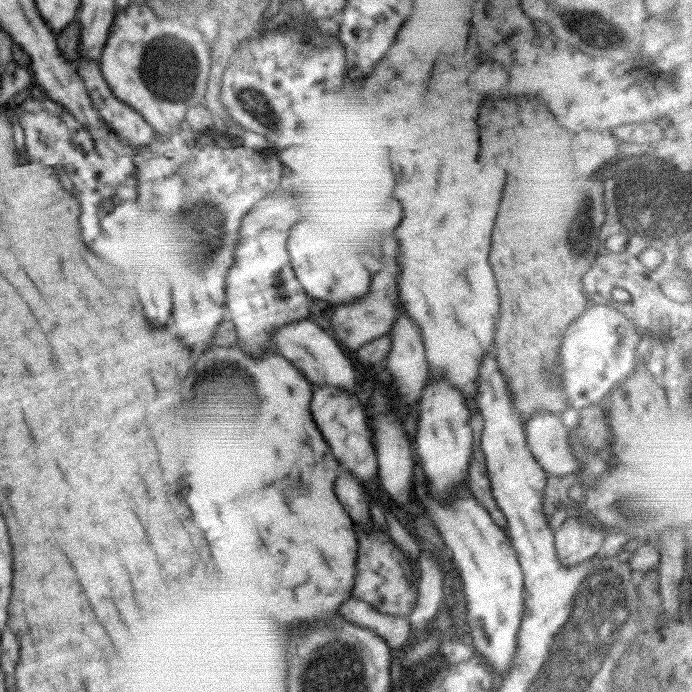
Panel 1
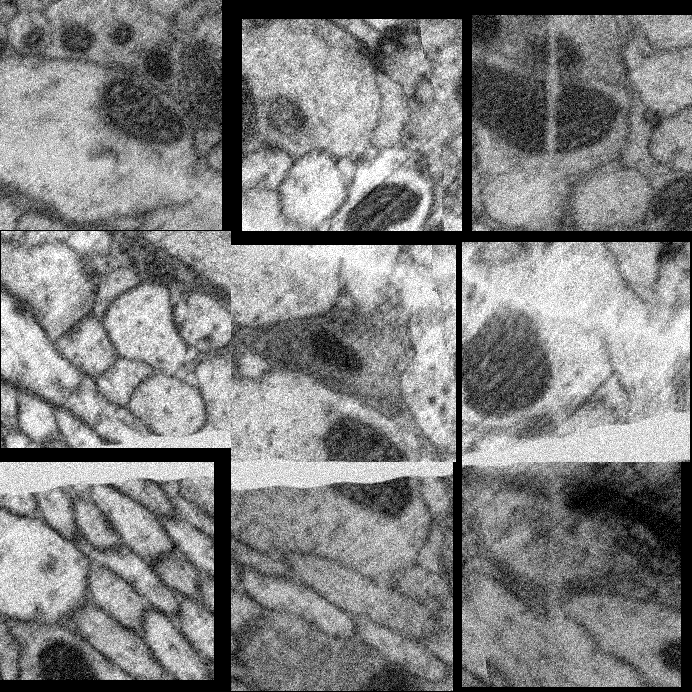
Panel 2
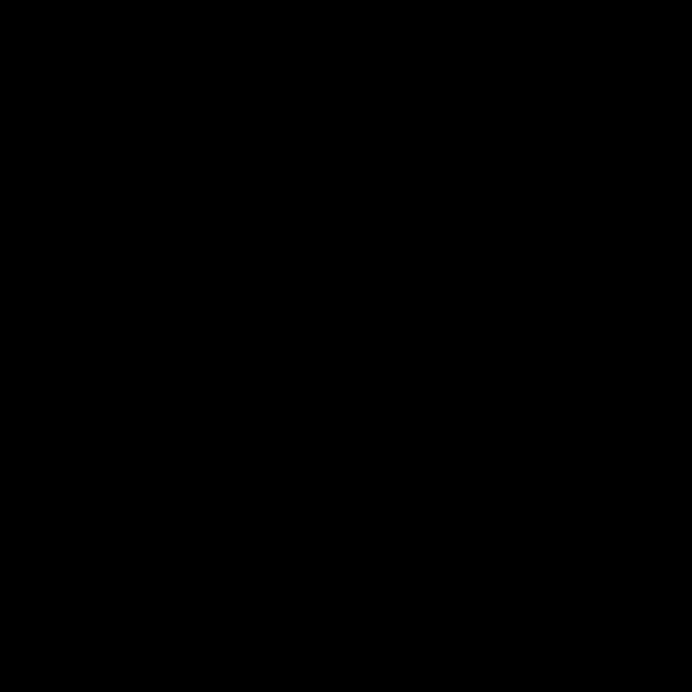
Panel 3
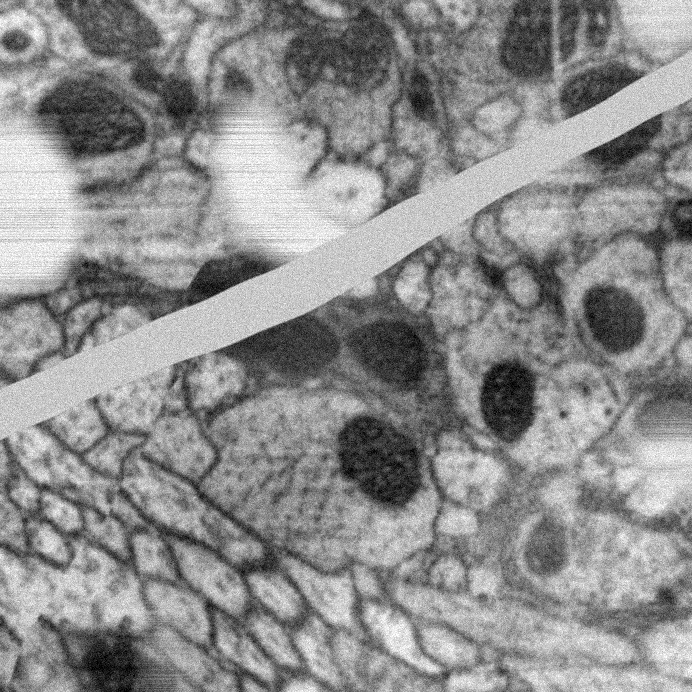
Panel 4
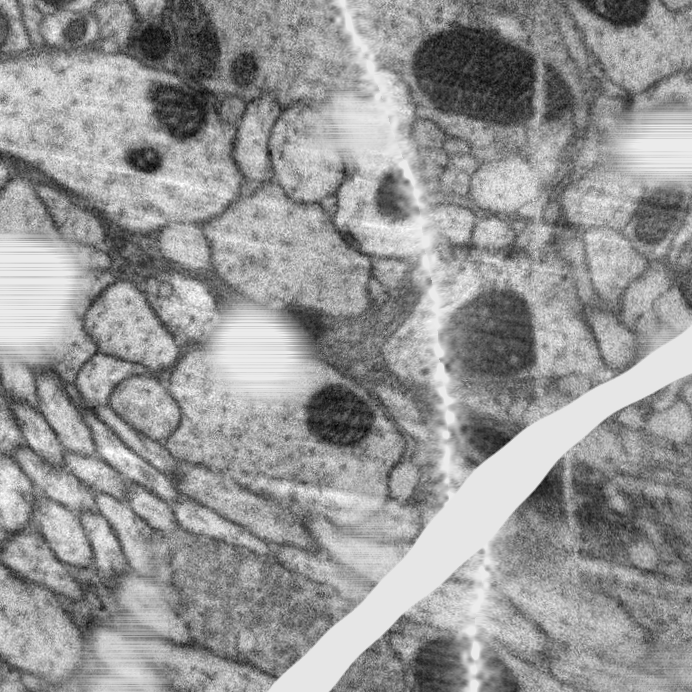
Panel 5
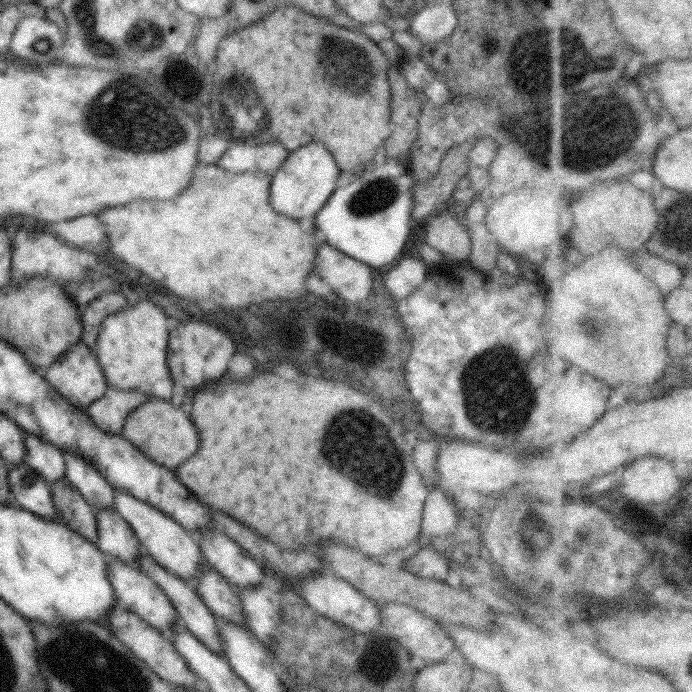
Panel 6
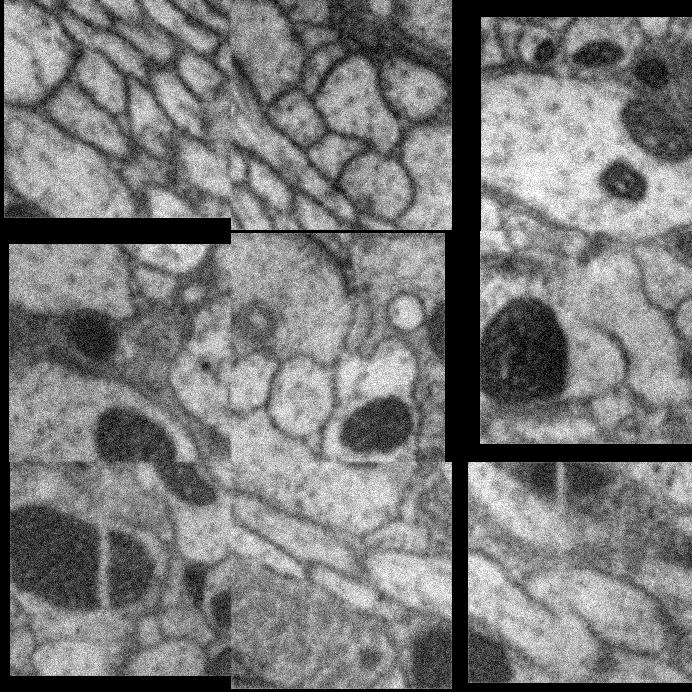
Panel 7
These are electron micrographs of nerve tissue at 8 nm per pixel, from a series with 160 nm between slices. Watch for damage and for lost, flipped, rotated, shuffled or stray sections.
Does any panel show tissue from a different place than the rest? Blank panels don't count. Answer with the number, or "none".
1

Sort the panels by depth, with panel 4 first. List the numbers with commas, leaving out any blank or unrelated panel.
4, 6, 2, 7, 5

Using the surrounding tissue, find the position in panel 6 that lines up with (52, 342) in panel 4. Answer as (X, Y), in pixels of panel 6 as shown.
(69, 346)

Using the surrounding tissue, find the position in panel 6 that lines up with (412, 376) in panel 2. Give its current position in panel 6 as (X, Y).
(407, 359)

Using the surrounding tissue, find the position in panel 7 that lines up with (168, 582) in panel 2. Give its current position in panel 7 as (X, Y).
(174, 88)

